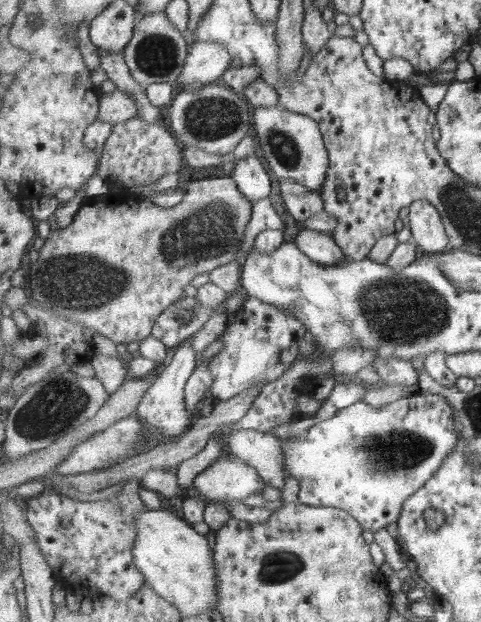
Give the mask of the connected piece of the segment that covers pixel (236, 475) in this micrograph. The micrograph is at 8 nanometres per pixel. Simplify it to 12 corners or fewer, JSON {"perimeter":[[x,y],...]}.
{"perimeter":[[228,455],[197,475],[192,492],[230,504],[260,494],[255,467]]}

